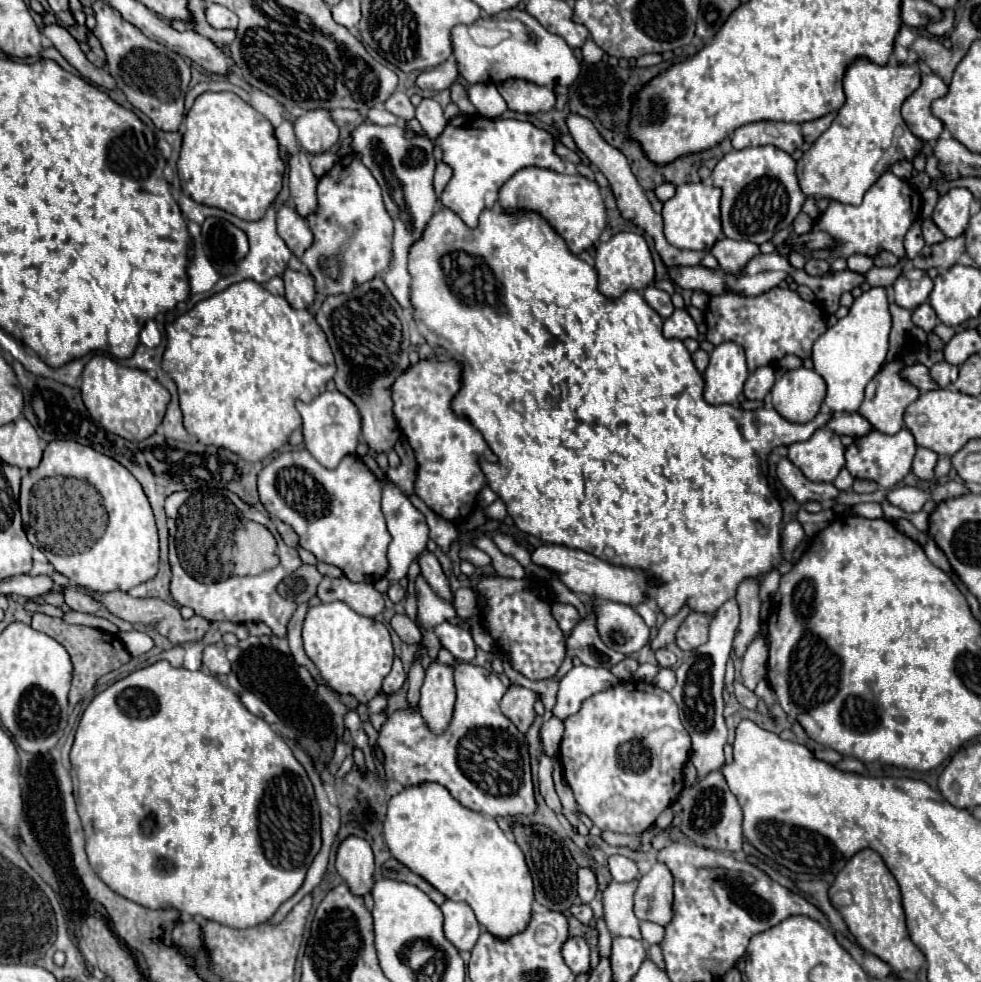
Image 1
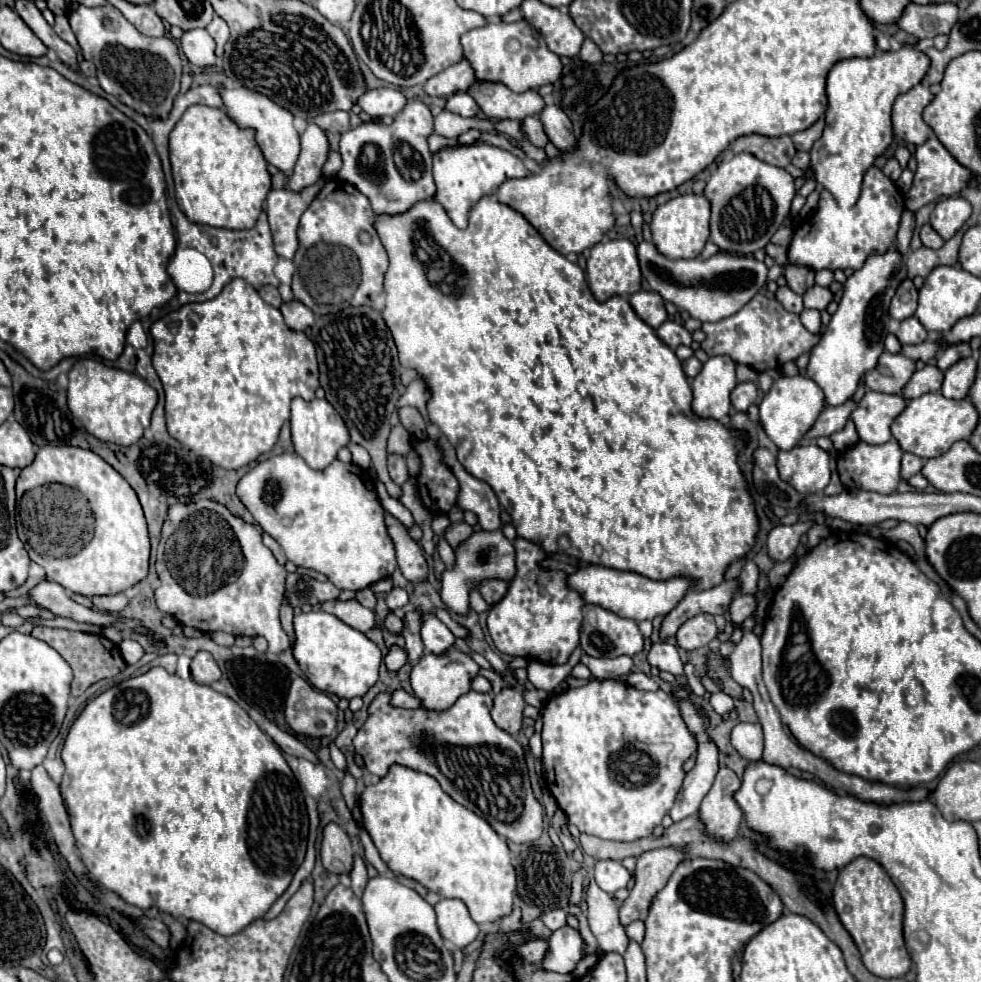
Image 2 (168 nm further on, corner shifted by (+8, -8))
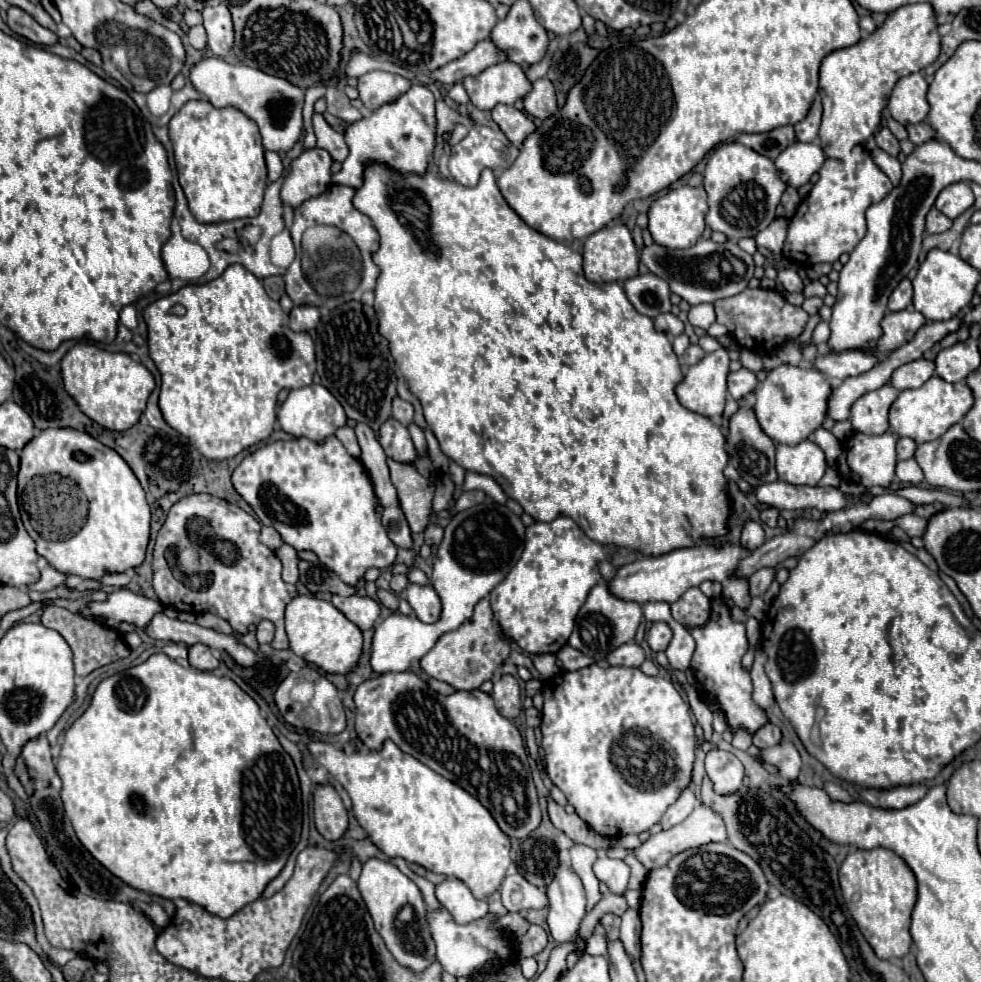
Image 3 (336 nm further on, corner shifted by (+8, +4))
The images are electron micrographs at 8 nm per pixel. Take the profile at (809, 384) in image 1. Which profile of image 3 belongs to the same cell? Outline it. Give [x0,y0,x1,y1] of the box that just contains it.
[755,364,831,446]

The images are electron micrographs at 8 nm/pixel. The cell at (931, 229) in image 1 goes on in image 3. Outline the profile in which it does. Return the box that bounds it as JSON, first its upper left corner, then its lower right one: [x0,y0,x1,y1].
[925,208,951,234]

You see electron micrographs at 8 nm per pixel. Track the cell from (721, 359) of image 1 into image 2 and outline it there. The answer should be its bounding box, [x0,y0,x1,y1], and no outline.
[691,356,735,420]

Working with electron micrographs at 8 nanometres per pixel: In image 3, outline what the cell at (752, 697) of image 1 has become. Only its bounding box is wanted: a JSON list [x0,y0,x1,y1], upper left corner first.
[647,622,671,652]

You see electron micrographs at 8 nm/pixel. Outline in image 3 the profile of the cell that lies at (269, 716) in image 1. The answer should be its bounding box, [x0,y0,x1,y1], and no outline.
[307,742,511,900]

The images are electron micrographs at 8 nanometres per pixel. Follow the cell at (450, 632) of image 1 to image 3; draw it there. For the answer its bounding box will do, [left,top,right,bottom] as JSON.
[405,584,441,624]

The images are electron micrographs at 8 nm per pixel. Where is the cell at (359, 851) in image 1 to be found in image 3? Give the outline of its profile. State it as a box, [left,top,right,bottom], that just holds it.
[313,784,347,842]

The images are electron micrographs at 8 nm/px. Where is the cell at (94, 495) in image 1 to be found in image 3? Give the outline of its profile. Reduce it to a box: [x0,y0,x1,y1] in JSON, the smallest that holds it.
[17,428,151,580]

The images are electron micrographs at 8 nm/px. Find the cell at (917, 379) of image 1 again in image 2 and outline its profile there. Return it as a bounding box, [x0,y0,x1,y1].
[861,352,915,394]

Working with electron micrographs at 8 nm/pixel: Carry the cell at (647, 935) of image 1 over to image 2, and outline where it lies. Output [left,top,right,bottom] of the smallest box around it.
[625,920,645,942]

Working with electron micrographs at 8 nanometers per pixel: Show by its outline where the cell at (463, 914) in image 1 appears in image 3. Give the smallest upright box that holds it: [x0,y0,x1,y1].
[435,878,487,924]

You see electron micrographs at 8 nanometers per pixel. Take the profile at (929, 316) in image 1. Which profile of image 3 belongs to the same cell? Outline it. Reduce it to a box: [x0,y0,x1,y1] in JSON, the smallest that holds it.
[867,308,927,356]

